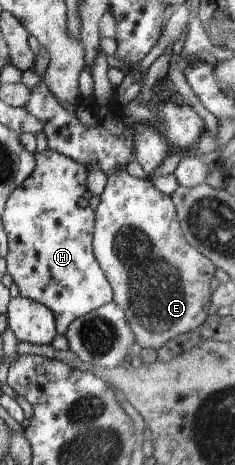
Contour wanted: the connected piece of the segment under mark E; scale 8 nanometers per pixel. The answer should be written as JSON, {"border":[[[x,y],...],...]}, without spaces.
{"border":[[[121,170],[107,178],[105,190],[95,208],[92,242],[95,259],[113,288],[113,301],[119,304],[135,340],[145,349],[158,351],[175,336],[187,334],[207,320],[211,305],[211,280],[216,267],[185,240],[171,196],[159,192],[149,178],[139,179]]]}

